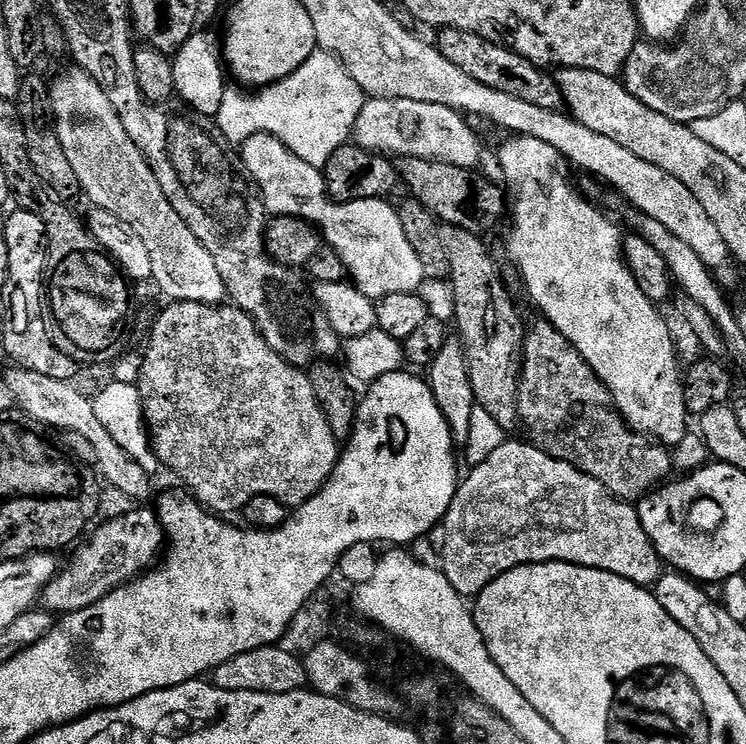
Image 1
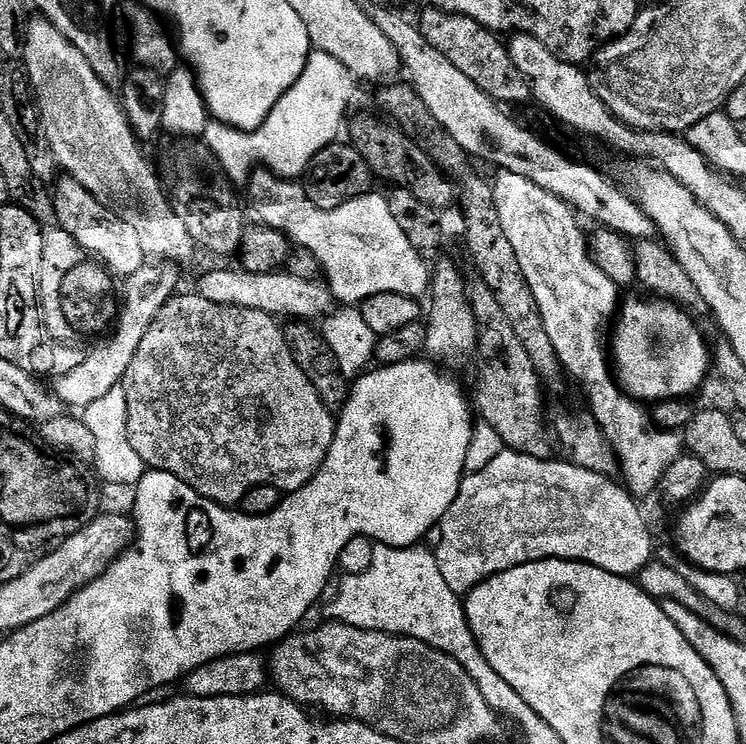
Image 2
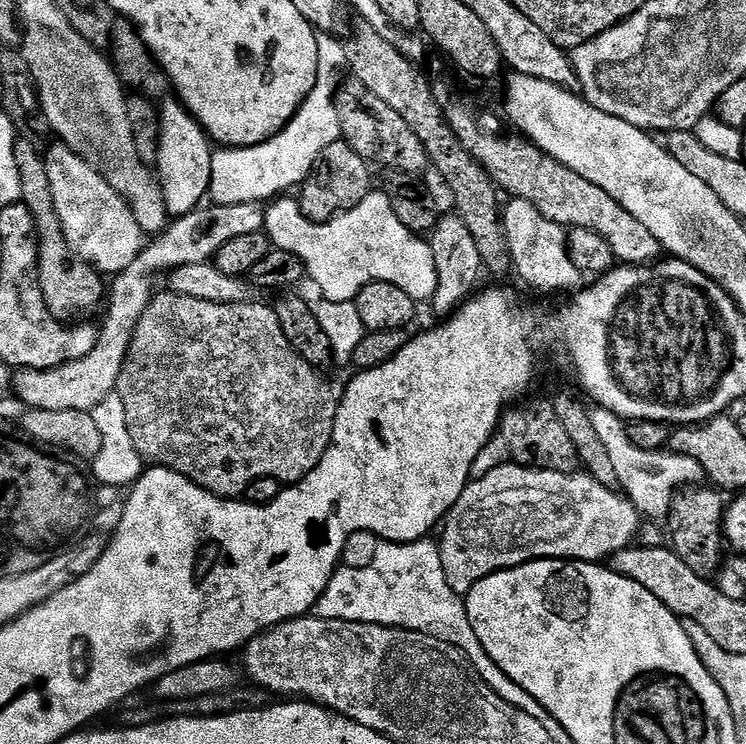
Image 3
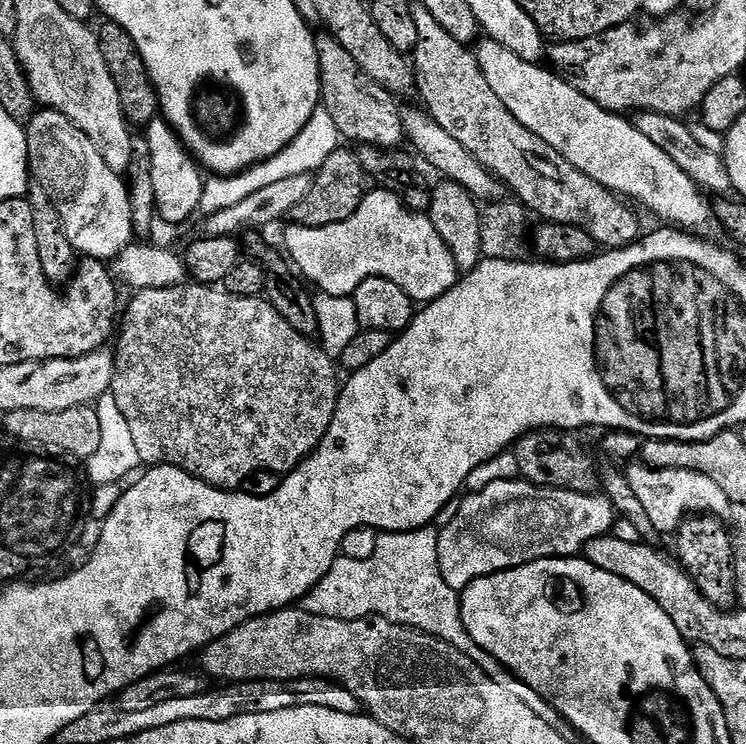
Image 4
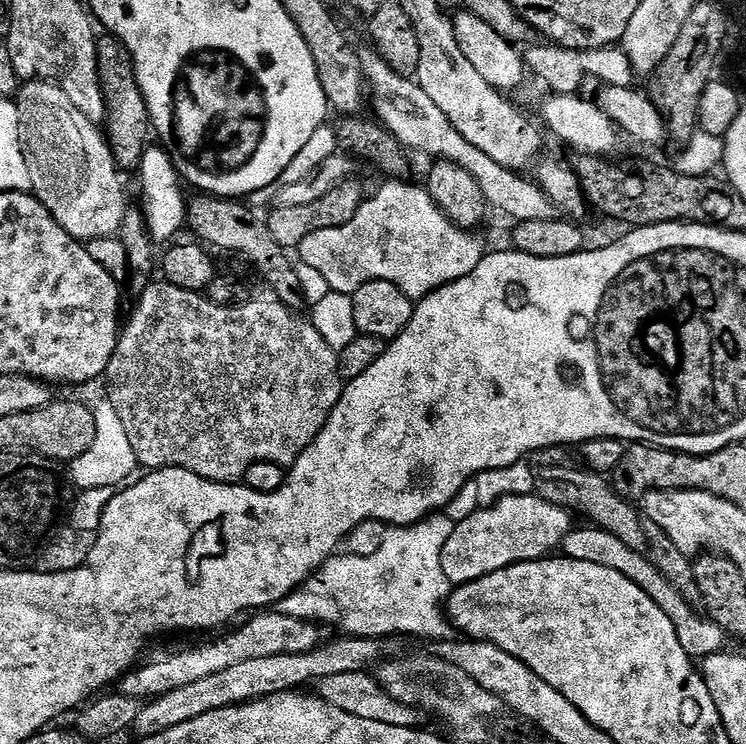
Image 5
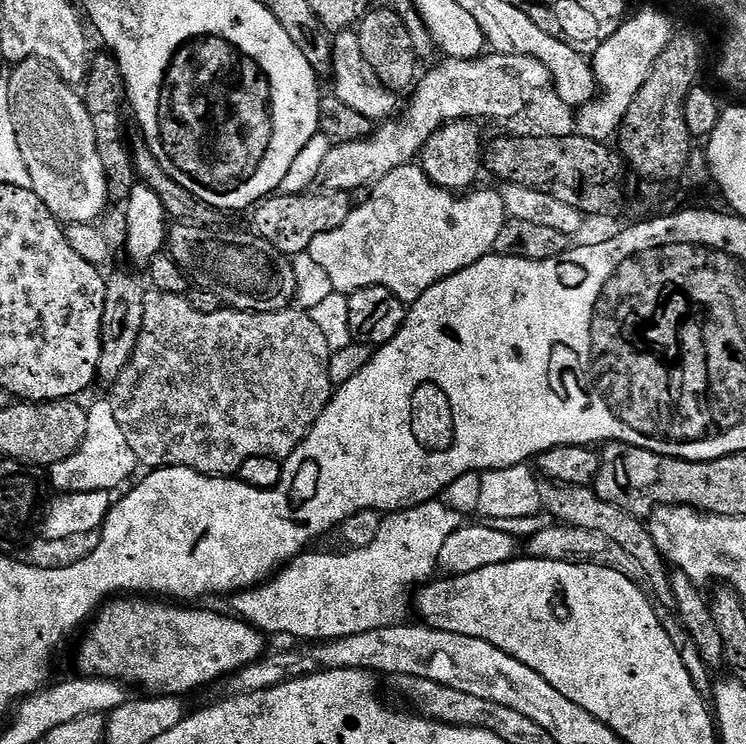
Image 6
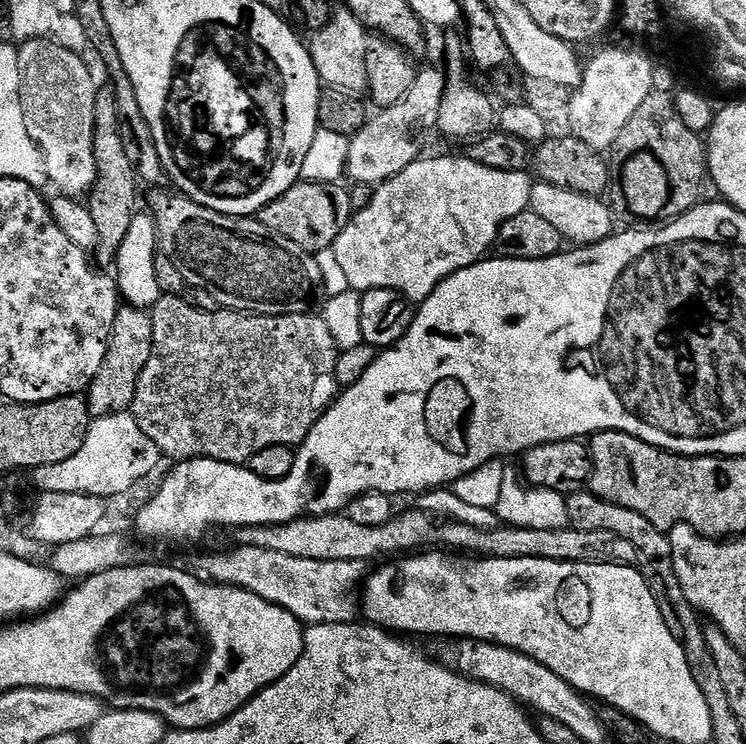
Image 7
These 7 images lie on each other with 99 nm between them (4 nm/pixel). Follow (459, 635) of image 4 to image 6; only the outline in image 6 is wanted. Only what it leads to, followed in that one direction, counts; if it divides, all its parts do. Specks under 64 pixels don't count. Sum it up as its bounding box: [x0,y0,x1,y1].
[231,498,465,642]

